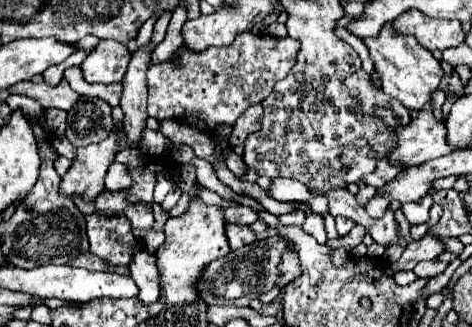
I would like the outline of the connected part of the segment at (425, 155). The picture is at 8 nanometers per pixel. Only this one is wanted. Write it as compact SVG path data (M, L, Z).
M429 102L405 128L399 130L399 146L395 152L389 152L391 164L415 166L439 156L447 156L455 146L447 142L445 122L439 122L433 116L433 104Z

